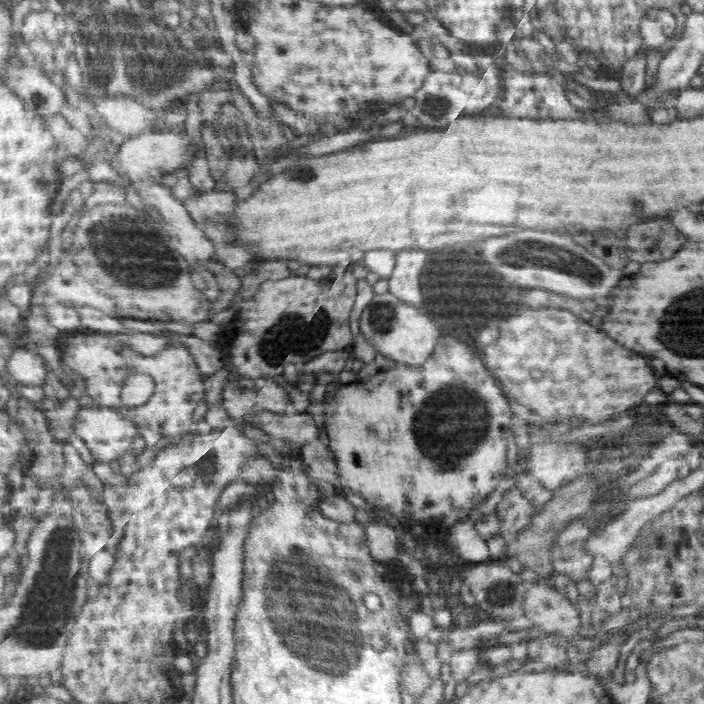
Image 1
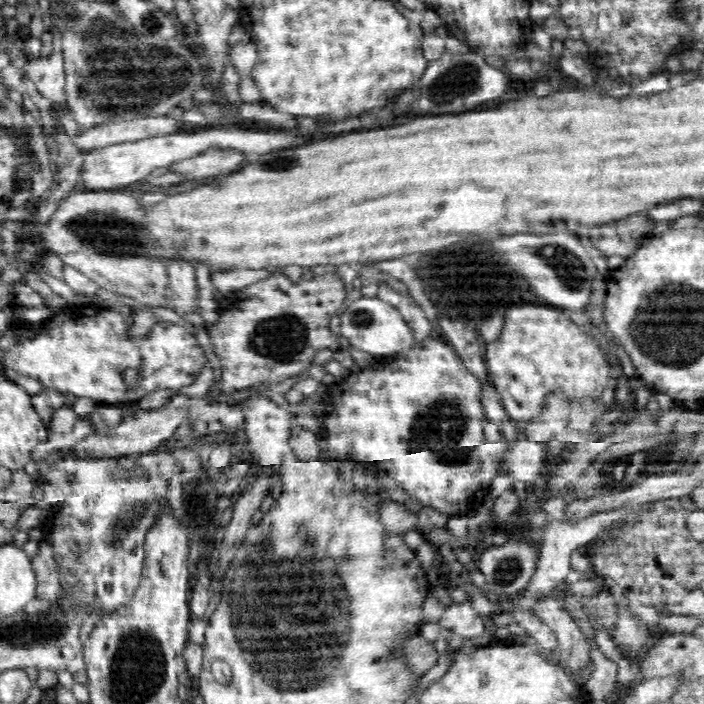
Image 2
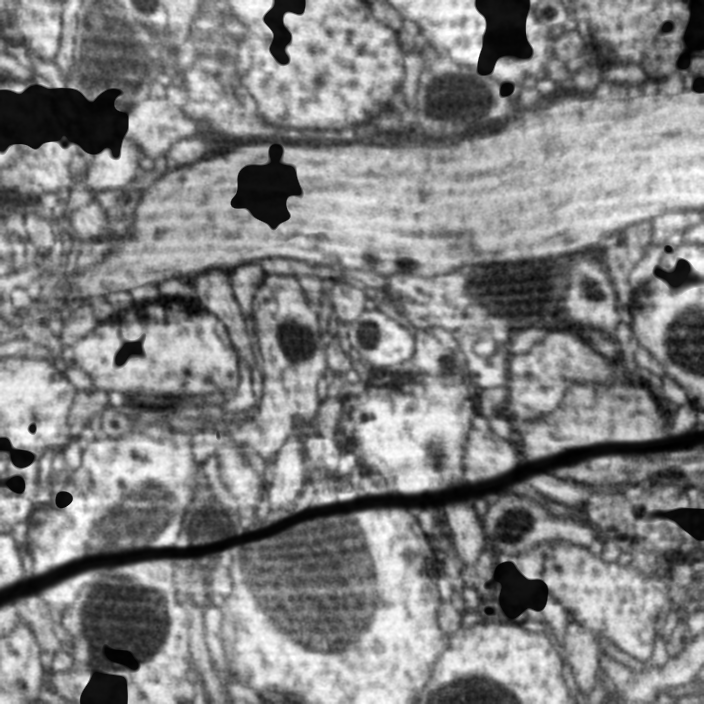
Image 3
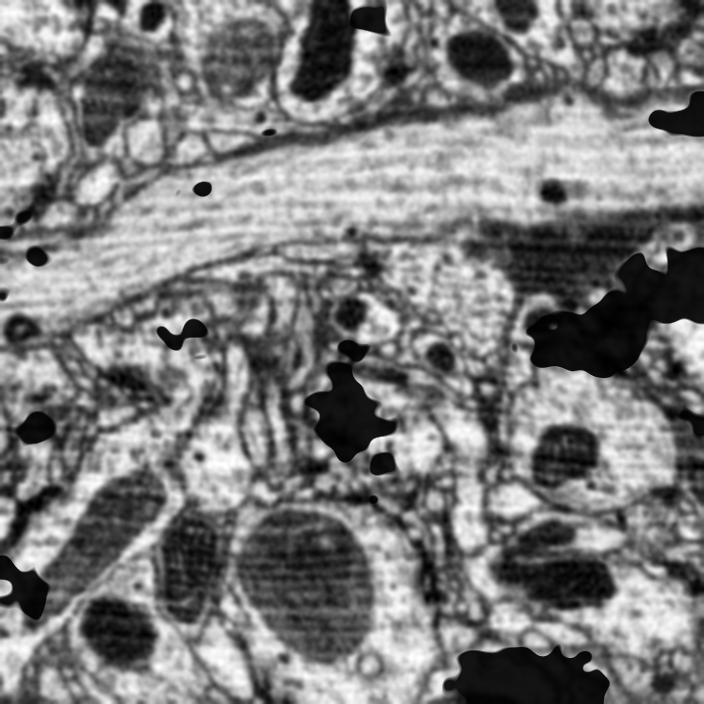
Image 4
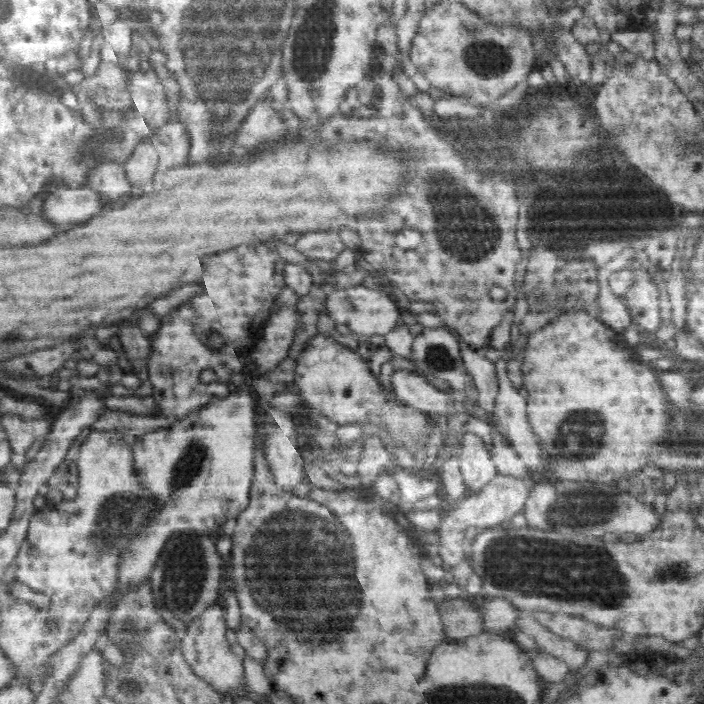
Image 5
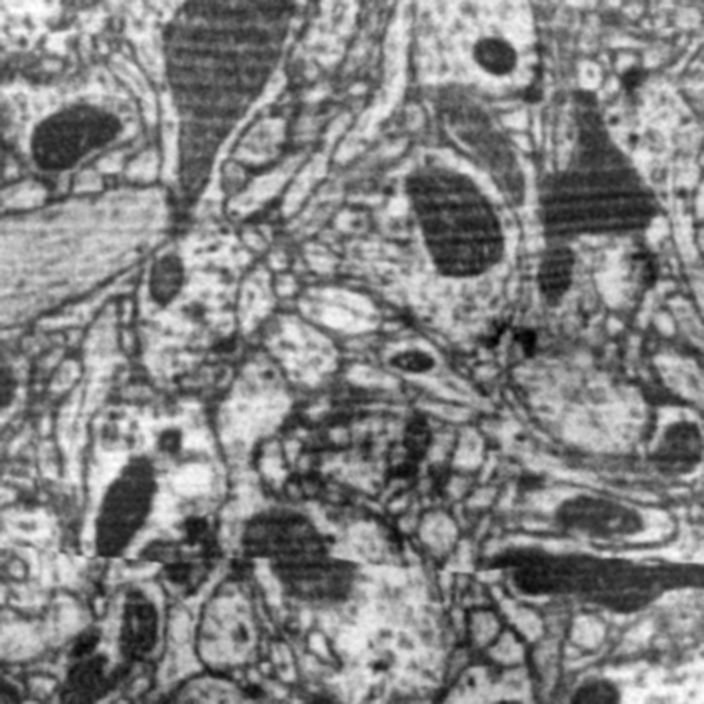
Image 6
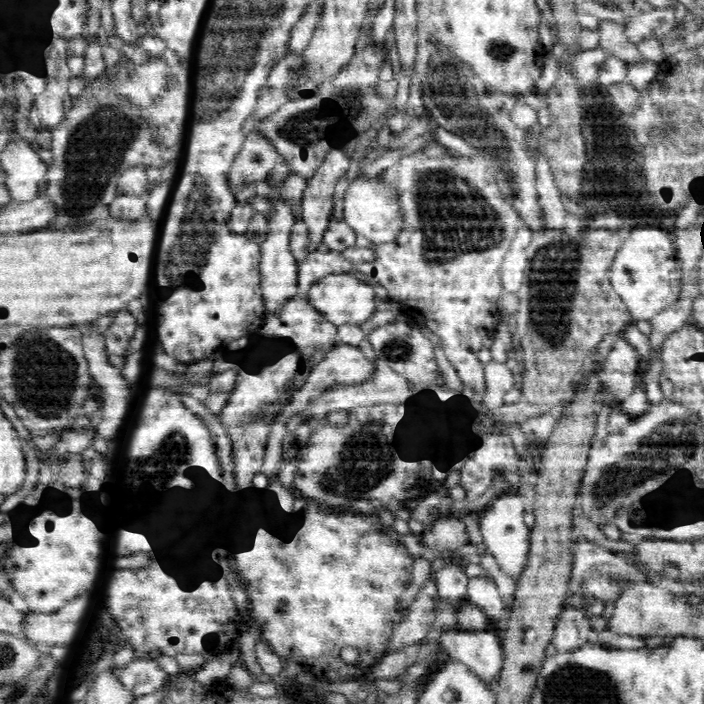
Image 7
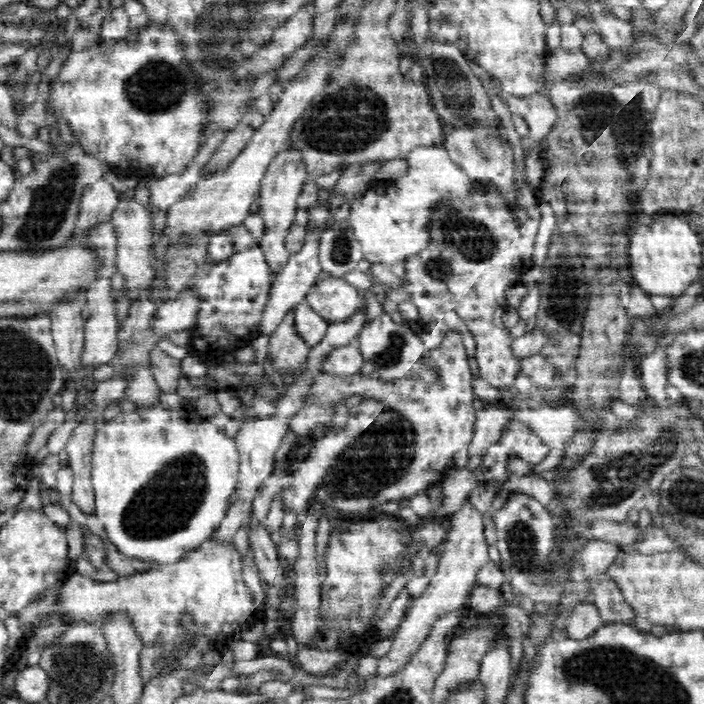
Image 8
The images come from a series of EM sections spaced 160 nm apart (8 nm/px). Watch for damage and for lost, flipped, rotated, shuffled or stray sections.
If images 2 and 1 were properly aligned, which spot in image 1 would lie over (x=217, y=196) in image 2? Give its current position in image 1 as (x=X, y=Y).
(x=228, y=201)

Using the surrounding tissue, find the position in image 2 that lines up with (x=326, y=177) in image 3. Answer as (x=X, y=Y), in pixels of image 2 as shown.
(x=341, y=166)

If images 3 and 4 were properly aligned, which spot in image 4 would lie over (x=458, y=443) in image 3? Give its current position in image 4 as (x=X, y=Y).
(x=450, y=428)

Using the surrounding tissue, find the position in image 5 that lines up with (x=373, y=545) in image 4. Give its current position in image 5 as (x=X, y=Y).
(x=369, y=534)

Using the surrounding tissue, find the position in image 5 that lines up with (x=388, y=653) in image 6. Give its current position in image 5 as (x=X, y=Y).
(x=376, y=655)

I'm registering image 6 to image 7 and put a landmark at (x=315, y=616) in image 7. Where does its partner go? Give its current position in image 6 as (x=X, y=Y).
(x=341, y=622)

